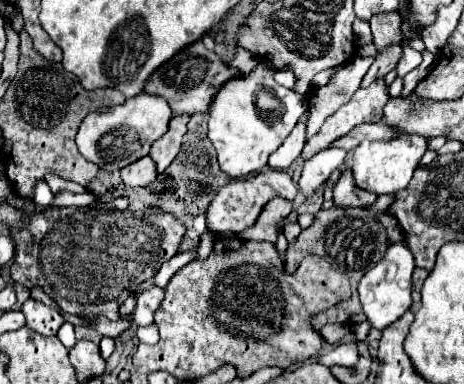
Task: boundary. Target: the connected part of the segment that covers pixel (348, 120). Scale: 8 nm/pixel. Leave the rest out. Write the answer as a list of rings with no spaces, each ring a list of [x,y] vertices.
[[[382,78],[374,80],[368,88],[358,88],[344,106],[340,106],[332,116],[326,118],[320,132],[306,142],[300,156],[304,160],[308,160],[310,156],[318,154],[320,150],[332,146],[332,142],[338,140],[340,136],[346,136],[356,124],[380,122],[382,108],[388,102],[388,98],[390,98],[388,86],[384,84]]]

